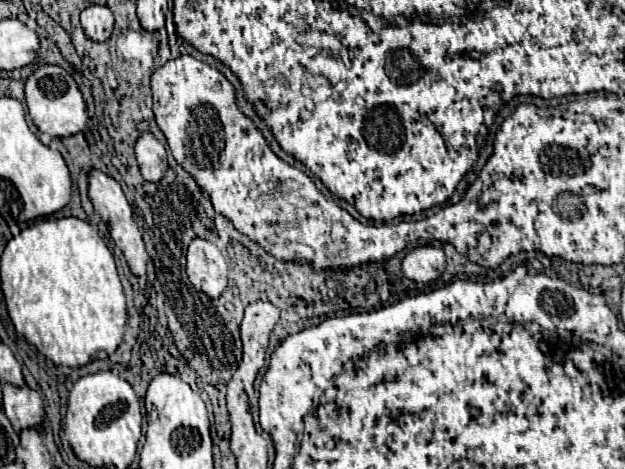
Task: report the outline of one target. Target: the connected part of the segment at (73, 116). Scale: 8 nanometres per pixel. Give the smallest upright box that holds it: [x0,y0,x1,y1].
[26,65,88,137]

